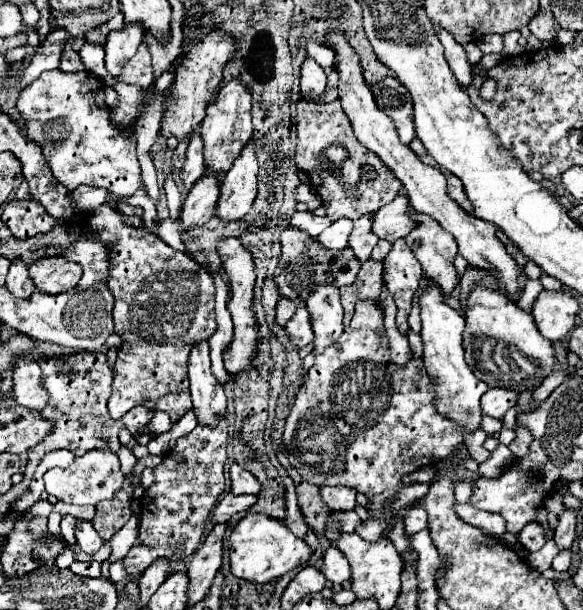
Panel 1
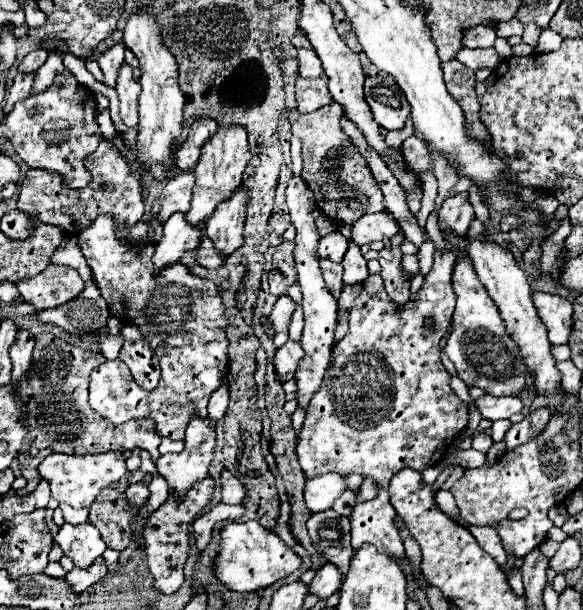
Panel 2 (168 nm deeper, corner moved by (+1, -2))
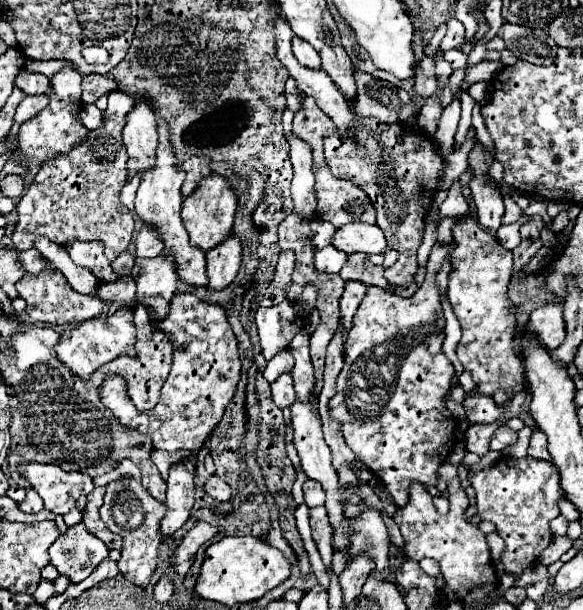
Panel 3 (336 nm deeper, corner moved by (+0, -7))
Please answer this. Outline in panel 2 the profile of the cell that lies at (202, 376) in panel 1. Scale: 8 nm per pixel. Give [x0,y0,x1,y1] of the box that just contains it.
[156,418,216,498]

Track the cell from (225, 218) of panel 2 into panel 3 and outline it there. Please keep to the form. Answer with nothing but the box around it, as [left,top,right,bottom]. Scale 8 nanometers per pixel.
[207,233,241,291]

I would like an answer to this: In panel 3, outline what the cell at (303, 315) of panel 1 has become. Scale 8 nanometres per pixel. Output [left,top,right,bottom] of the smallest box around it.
[271,373,295,407]

